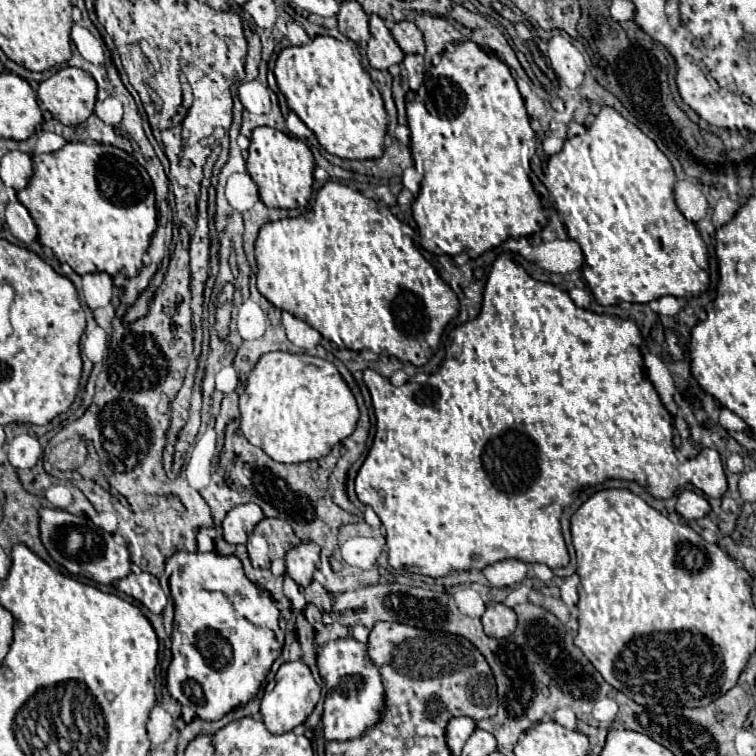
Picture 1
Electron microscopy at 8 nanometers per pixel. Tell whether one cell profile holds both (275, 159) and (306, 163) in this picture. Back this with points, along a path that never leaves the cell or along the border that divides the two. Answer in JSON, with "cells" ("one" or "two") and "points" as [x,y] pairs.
{"cells":"one","points":[[298,148]]}

